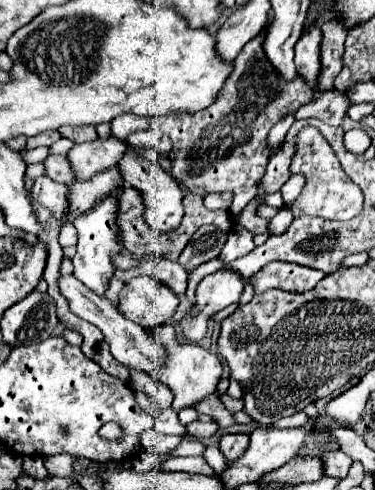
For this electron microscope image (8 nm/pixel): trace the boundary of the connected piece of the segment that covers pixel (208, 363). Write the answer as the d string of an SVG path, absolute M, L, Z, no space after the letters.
M164 324L158 328L158 340L168 352L168 362L160 372L160 382L166 384L174 394L172 410L180 412L182 408L196 408L198 402L202 402L206 396L216 392L216 386L222 378L220 358L198 344L180 344L176 336L176 328L172 324Z

